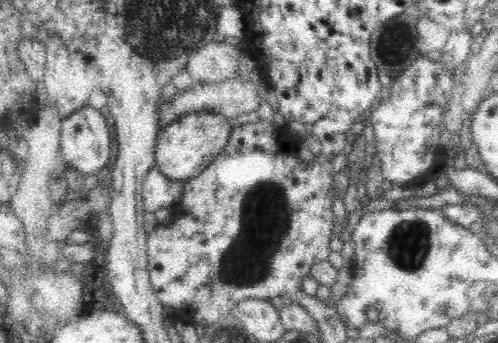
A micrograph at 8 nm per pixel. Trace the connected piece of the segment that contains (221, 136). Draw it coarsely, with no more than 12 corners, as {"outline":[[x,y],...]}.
{"outline":[[194,112],[158,133],[156,168],[197,177],[223,152],[234,123]]}

